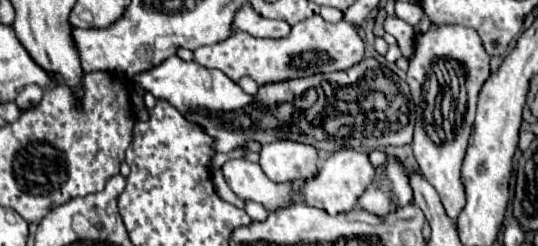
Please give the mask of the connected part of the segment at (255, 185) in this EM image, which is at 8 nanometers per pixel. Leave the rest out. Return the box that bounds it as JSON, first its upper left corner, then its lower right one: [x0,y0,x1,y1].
[223,159,293,211]

